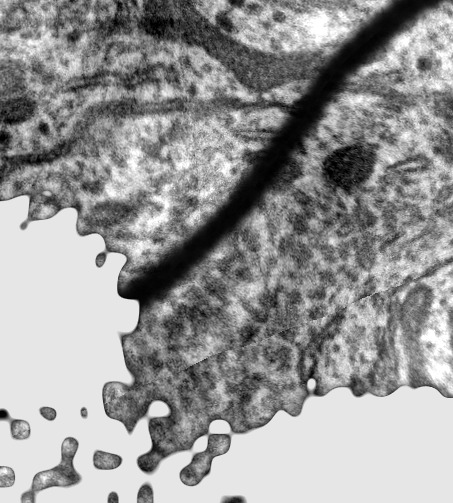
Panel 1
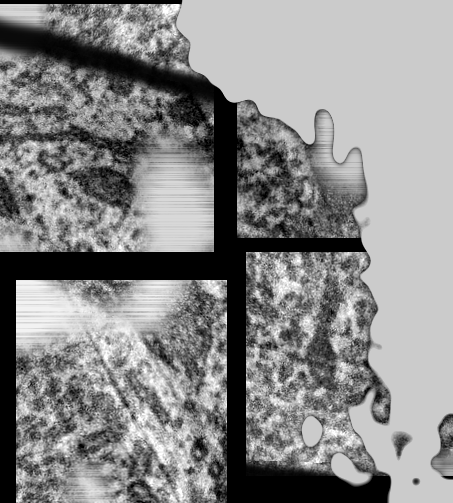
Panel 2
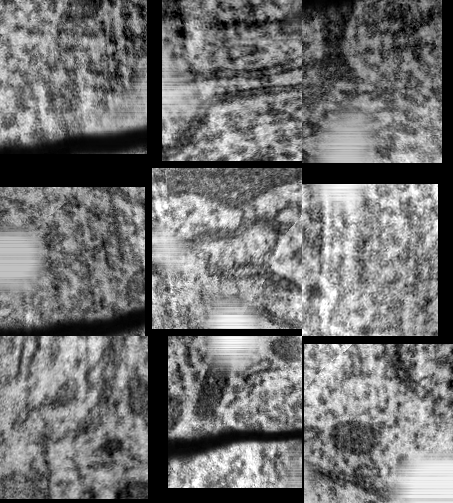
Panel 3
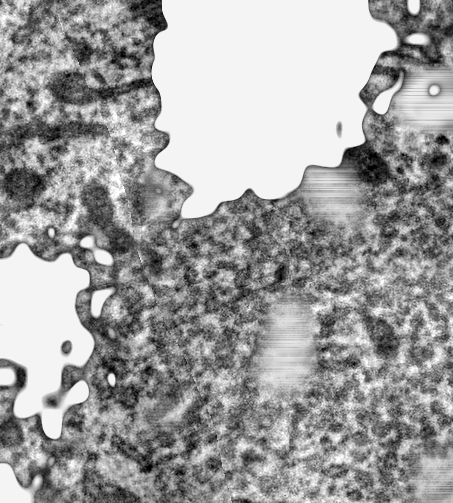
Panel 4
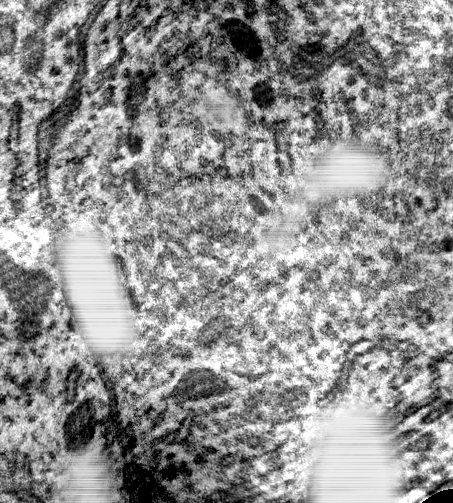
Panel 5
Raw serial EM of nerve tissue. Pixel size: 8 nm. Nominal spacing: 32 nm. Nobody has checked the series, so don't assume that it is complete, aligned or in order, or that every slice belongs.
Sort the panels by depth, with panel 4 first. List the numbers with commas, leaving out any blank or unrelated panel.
4, 2, 3, 1, 5

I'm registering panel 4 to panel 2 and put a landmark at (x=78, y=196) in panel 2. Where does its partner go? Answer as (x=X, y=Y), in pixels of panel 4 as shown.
(x=89, y=33)

